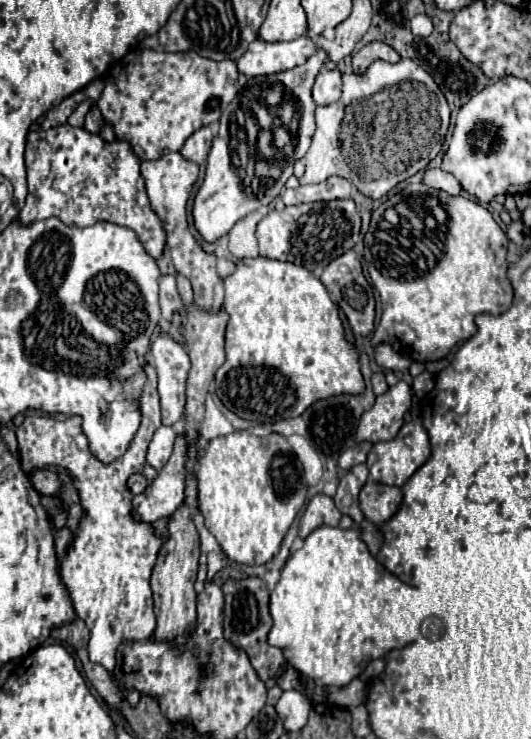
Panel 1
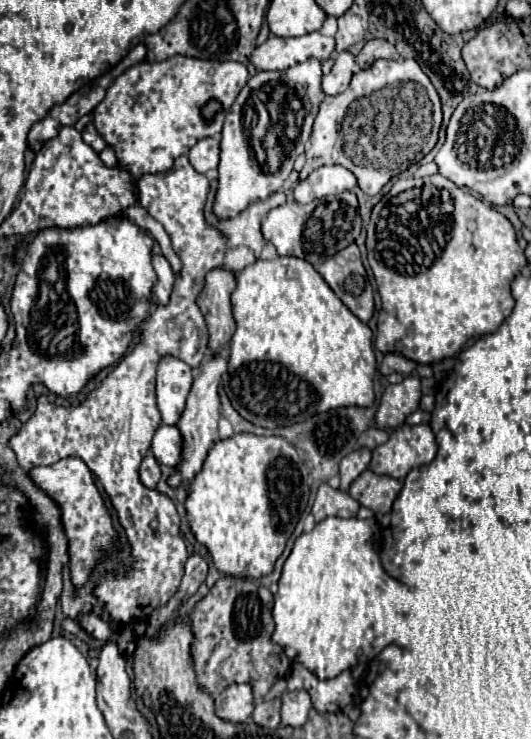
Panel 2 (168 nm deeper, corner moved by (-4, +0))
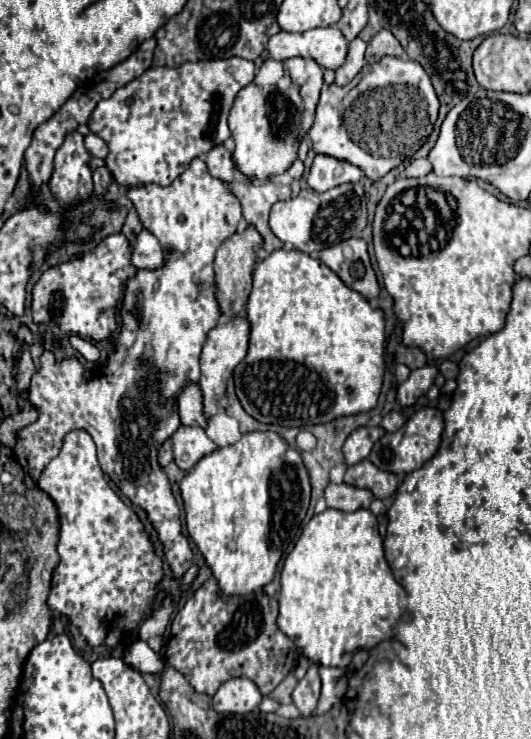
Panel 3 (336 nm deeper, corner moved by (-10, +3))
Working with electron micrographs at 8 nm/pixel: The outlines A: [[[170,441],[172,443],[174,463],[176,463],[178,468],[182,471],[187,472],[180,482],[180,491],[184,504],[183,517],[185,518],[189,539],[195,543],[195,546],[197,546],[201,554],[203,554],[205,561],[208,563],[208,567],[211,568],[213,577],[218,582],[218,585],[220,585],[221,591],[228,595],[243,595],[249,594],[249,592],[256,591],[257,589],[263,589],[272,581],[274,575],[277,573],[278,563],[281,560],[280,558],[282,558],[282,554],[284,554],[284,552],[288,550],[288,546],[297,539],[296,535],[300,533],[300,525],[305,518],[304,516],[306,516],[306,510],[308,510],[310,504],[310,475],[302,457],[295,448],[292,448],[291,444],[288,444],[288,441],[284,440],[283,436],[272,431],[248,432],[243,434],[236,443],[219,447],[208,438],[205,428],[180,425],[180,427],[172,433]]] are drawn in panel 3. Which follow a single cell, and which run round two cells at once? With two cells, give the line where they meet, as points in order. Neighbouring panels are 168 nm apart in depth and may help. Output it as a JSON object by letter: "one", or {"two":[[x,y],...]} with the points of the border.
{"A":{"two":[[218,447],[204,455],[187,473]]}}

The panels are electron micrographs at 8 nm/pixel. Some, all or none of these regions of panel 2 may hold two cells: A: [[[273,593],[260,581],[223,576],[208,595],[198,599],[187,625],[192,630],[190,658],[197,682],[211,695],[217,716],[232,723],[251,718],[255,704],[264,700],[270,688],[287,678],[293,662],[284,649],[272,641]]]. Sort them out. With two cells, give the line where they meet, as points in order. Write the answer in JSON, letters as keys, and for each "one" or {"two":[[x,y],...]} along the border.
{"A":{"two":[[213,698],[230,684],[246,682],[251,687],[255,703]]}}

